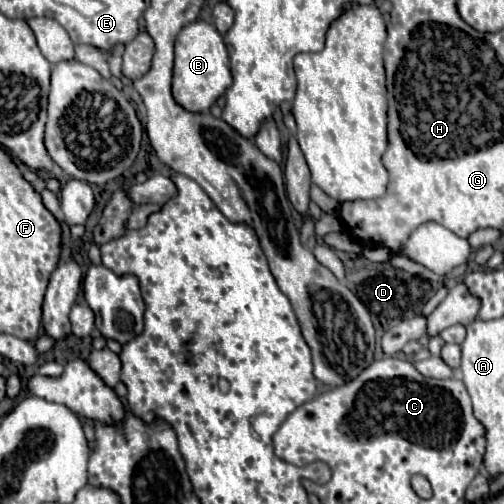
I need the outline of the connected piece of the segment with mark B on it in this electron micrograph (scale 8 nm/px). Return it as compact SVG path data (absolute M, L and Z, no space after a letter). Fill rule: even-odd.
M195 20L183 26L175 42L175 68L173 68L173 98L179 106L191 112L207 112L211 104L225 94L231 86L229 54L223 36L205 20Z

